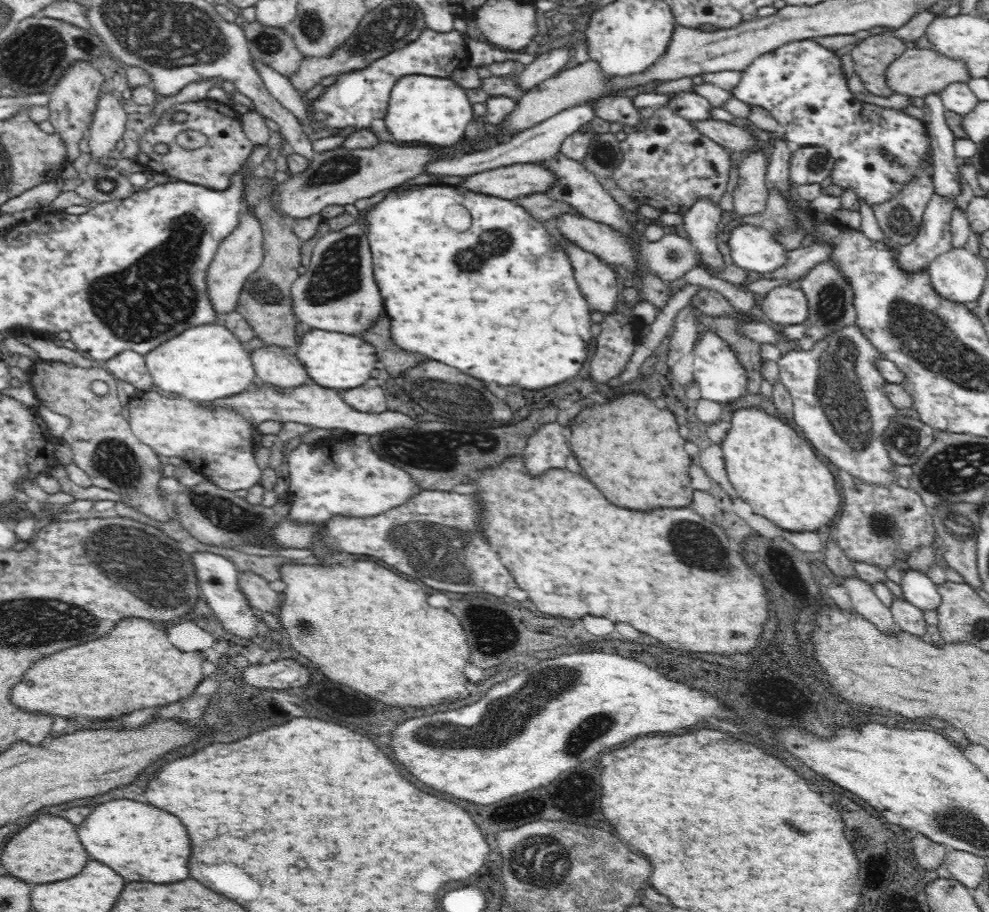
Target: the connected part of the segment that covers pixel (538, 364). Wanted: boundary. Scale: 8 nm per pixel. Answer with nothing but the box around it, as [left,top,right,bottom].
[364,184,592,390]

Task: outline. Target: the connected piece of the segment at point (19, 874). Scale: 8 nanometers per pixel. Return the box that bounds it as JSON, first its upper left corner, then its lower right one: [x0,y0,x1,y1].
[2,814,88,885]

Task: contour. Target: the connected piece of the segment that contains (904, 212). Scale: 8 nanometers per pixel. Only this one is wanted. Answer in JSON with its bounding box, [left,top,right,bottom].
[870,170,934,247]

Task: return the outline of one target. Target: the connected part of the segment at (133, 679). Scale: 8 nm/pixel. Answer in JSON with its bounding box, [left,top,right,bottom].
[7,618,204,718]

